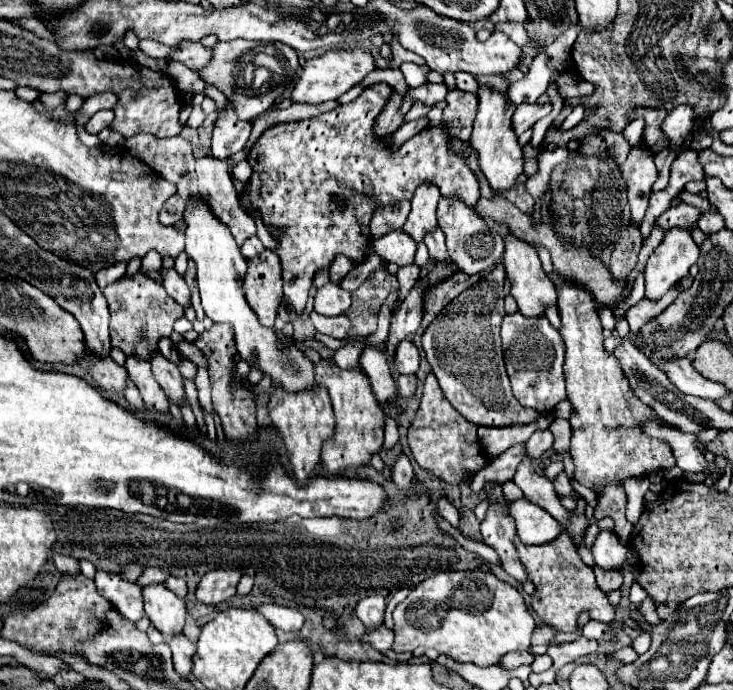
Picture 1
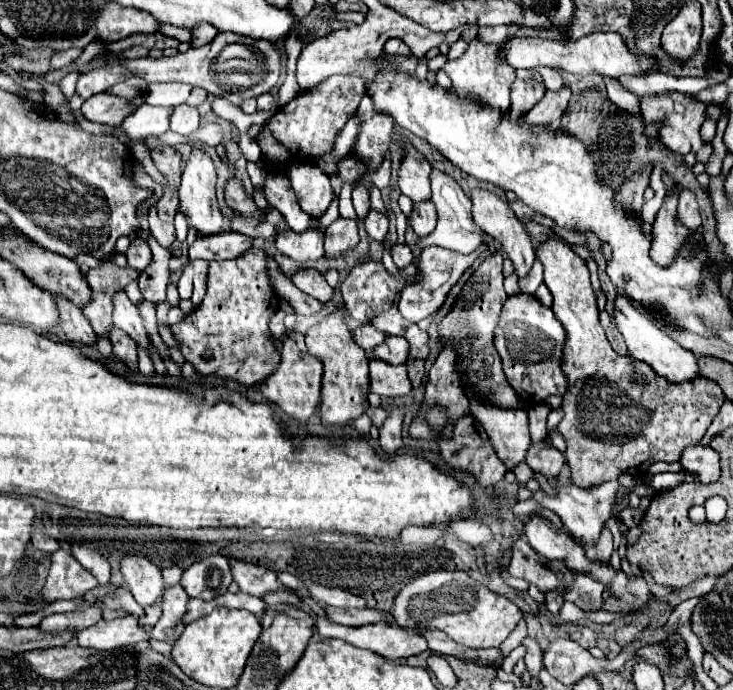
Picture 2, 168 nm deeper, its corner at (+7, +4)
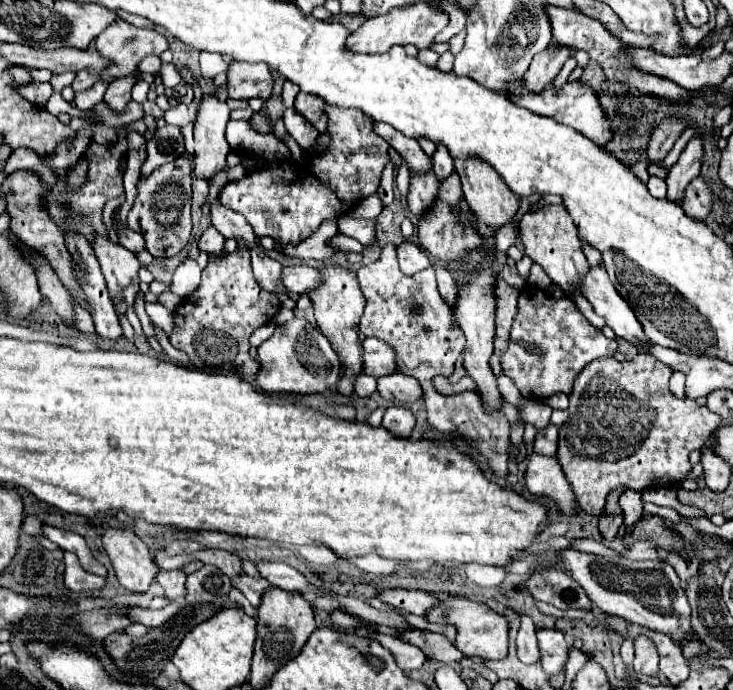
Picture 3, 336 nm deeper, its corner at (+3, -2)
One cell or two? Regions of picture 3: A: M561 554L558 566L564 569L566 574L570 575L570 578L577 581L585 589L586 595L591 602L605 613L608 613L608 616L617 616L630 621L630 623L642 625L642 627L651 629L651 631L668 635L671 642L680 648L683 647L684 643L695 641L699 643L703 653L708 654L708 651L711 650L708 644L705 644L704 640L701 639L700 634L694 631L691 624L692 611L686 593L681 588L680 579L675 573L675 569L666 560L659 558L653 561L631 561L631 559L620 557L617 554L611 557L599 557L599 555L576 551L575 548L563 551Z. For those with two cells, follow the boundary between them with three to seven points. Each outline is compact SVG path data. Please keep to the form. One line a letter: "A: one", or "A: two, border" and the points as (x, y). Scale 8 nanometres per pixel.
A: one

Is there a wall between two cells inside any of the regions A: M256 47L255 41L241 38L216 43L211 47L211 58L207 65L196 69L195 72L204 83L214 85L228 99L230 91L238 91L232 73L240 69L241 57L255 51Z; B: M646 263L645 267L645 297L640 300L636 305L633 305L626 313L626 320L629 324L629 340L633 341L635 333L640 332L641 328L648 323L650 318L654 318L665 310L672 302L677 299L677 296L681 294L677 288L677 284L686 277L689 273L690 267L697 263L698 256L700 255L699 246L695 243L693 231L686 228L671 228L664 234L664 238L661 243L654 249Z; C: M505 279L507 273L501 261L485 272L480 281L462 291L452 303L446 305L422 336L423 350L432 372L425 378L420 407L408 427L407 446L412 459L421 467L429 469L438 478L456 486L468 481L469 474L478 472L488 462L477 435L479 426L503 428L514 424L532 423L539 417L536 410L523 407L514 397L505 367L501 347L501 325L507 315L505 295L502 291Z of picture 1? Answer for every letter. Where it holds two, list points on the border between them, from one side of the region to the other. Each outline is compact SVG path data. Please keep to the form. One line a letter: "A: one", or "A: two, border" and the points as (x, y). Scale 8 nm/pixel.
A: one
B: two, border (676, 284), (655, 301), (644, 297)
C: two, border (432, 371), (449, 403), (463, 416), (479, 425)

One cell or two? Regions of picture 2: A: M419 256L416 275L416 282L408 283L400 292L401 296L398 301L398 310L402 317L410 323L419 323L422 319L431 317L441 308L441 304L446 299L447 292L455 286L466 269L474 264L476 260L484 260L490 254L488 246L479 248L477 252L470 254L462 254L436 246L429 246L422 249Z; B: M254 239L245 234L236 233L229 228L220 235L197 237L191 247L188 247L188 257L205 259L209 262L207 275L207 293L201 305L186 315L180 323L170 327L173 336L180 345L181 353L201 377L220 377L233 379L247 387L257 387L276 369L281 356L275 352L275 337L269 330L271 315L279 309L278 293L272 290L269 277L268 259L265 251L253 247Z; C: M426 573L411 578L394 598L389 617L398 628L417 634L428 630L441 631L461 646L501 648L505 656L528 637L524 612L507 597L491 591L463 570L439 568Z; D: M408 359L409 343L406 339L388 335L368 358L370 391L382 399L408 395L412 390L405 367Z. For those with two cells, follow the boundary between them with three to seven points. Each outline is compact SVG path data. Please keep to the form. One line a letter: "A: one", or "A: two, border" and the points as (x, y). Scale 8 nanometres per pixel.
A: one
B: two, border (253, 247), (234, 258), (209, 262)
C: two, border (522, 617), (510, 632), (500, 647)
D: two, border (373, 355), (390, 364), (404, 364)

